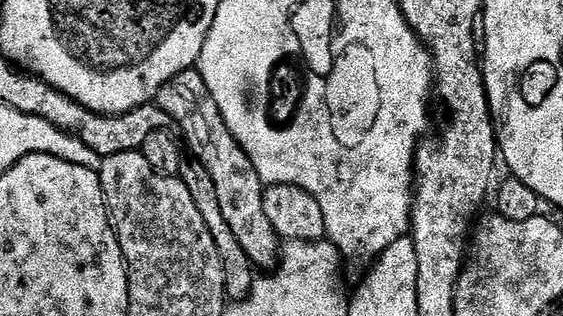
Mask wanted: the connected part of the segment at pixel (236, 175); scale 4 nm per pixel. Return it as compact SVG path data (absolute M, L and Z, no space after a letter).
M199 68L187 69L174 79L170 79L170 83L162 87L155 104L159 105L162 111L166 111L166 115L170 115L175 128L180 128L179 136L187 152L189 149L204 164L203 172L207 180L214 187L214 191L218 191L221 221L226 222L232 234L237 237L238 243L242 243L242 251L246 251L246 255L257 270L271 270L280 260L282 239L274 231L270 219L266 219L264 210L266 186L260 180L254 163L246 155L238 139L234 139L234 135L226 127L226 121L218 111L218 103L214 103Z

